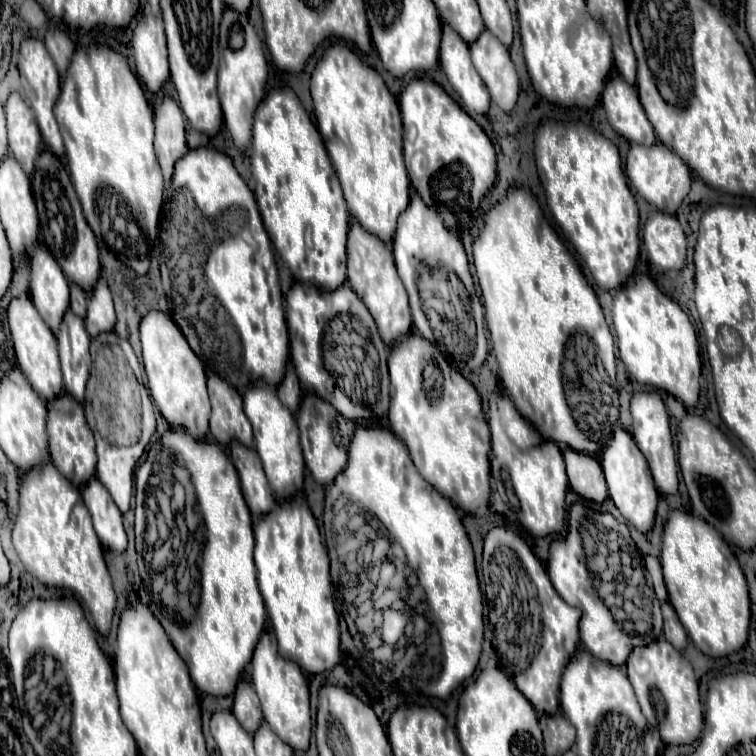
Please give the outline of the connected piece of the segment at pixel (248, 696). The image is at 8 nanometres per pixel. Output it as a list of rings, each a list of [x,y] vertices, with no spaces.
[[[240,682],[236,686],[232,714],[236,716],[236,720],[240,722],[240,726],[248,734],[254,734],[260,728],[260,722],[264,720],[262,710],[260,710],[260,702],[258,702],[256,690],[248,682]]]

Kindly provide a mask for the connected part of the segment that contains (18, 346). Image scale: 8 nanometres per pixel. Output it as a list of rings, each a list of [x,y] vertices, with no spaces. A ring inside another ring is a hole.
[[[28,296],[14,298],[8,306],[8,322],[10,322],[10,332],[14,340],[14,350],[16,350],[16,364],[30,382],[30,386],[40,394],[44,400],[58,398],[64,392],[62,386],[62,372],[60,372],[60,362],[58,362],[58,348],[56,348],[56,338],[52,330],[46,326],[46,322],[40,318],[38,310],[34,308],[32,300]]]

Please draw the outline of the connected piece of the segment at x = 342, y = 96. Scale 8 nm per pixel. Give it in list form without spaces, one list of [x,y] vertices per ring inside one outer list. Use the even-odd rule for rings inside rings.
[[[343,44],[330,46],[315,66],[310,94],[314,100],[316,126],[338,174],[350,214],[364,226],[364,230],[378,236],[382,242],[390,242],[396,232],[398,216],[410,202],[410,180],[402,156],[402,120],[394,96],[388,92],[380,74],[360,62],[350,47]]]

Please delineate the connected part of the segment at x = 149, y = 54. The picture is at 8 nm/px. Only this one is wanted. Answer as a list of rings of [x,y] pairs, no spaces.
[[[140,18],[132,34],[132,58],[140,82],[156,94],[170,78],[162,18]]]

